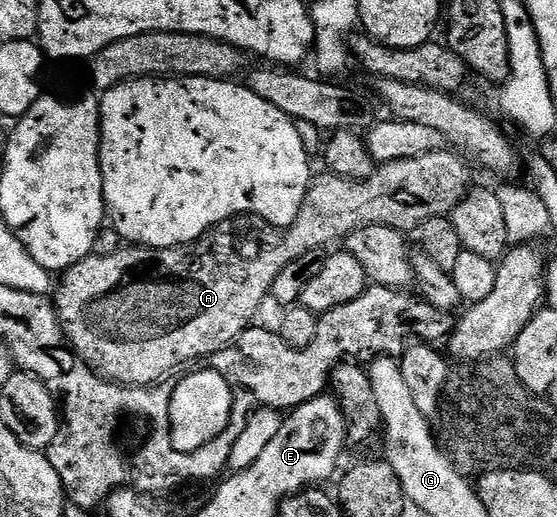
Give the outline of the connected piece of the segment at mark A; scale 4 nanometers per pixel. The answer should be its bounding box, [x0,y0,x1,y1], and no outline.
[55,150,471,386]

